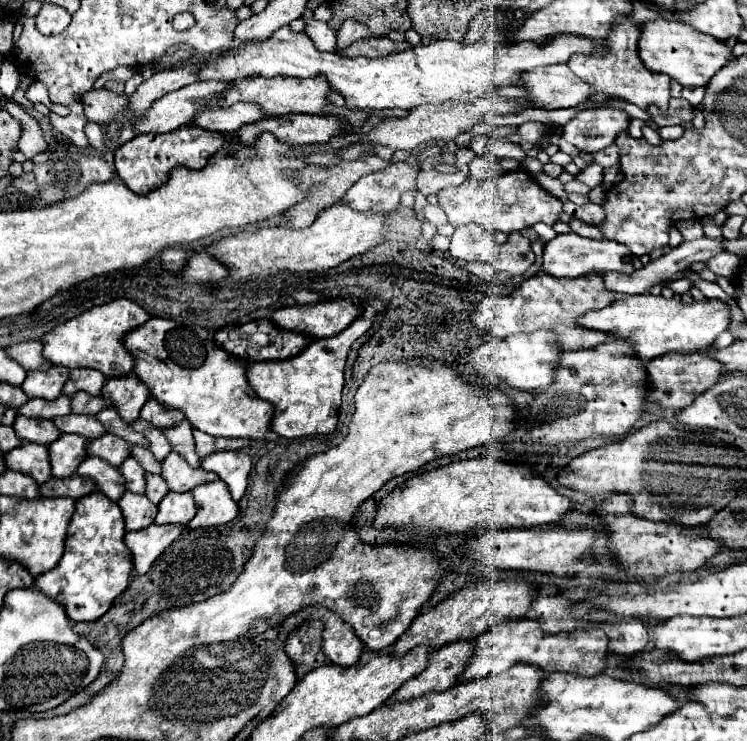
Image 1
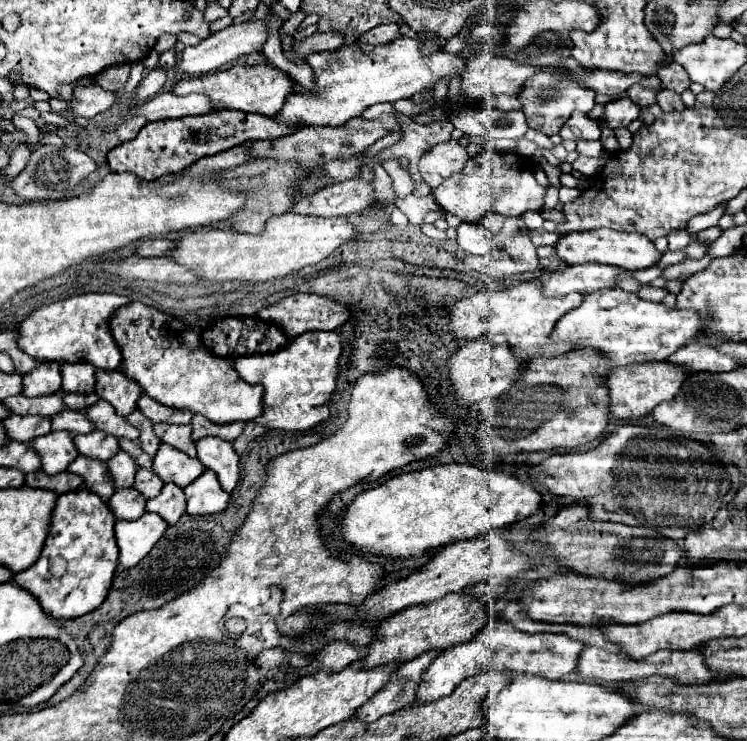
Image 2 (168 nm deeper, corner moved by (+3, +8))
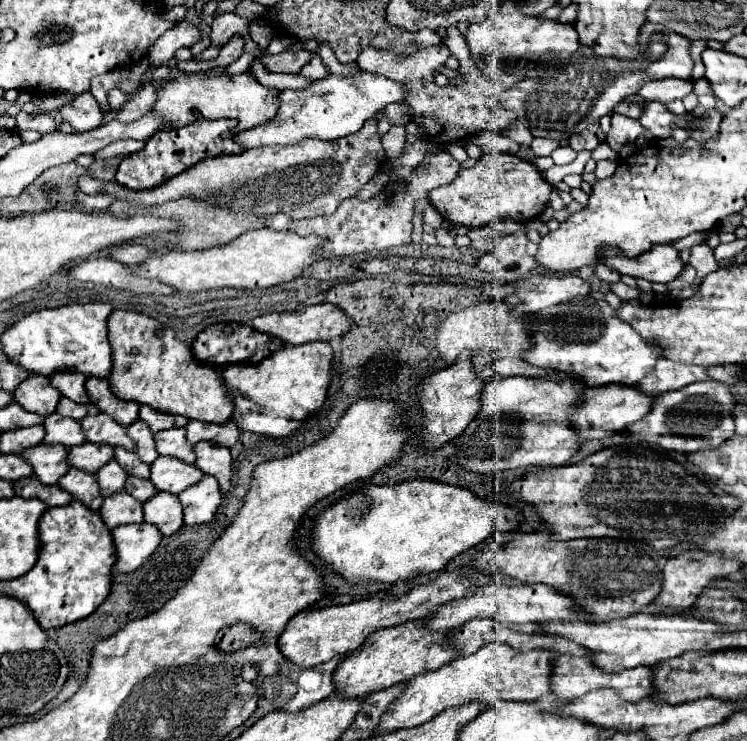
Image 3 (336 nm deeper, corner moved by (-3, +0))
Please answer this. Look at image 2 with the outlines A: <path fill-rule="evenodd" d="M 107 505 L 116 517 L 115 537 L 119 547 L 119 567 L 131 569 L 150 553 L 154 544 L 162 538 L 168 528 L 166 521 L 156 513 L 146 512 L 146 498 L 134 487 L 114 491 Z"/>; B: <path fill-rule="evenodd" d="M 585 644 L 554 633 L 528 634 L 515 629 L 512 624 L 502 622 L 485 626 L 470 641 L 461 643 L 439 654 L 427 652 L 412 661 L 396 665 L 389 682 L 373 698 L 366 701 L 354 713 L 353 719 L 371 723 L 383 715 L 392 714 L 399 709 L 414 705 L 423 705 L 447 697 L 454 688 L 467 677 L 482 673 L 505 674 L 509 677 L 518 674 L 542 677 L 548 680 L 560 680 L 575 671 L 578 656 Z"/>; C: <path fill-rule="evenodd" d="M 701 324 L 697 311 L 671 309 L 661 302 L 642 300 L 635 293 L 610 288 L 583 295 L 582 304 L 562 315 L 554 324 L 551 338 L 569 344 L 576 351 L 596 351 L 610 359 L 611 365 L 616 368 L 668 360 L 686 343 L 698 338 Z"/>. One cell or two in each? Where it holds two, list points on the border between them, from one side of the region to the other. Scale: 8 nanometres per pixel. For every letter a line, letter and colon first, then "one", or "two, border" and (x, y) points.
A: two, border (145, 512), (135, 519), (117, 520)
B: two, border (436, 654), (420, 675), (418, 685), (415, 688), (413, 703)
C: one

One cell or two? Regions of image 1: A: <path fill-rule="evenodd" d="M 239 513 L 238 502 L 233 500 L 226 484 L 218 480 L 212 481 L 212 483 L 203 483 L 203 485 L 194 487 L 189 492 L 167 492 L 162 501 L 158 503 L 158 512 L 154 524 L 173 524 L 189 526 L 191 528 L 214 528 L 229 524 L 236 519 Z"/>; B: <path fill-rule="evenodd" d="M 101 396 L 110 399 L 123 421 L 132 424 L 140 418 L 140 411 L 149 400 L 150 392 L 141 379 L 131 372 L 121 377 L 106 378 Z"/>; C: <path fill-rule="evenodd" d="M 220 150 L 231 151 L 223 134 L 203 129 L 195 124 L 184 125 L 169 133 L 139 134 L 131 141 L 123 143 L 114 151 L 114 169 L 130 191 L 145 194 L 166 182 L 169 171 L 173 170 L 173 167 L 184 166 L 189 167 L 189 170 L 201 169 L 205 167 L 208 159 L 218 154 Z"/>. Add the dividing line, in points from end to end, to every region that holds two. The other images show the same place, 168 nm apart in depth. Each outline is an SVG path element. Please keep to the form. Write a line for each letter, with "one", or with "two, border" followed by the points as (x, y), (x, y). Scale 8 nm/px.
A: two, border (191, 491), (196, 510), (187, 523), (188, 525)
B: one
C: one

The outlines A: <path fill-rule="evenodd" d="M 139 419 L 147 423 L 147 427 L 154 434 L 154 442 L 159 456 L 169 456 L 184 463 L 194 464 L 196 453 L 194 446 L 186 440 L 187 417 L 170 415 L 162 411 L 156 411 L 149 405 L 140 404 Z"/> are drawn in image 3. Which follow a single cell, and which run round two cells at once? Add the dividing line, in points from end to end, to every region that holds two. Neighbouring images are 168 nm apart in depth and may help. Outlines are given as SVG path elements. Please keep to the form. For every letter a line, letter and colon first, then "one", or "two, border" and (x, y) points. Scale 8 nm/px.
A: two, border (184, 428), (172, 427), (160, 430), (154, 434)

